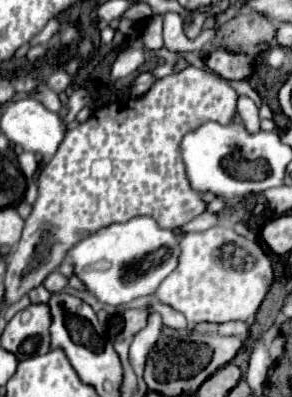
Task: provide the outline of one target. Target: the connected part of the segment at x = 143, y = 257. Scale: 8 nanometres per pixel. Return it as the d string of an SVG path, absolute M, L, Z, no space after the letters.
M141 216L123 224L111 224L81 240L69 252L69 260L75 266L75 274L97 300L119 306L153 294L175 270L175 264L179 264L179 236L173 230L159 228L149 216Z

